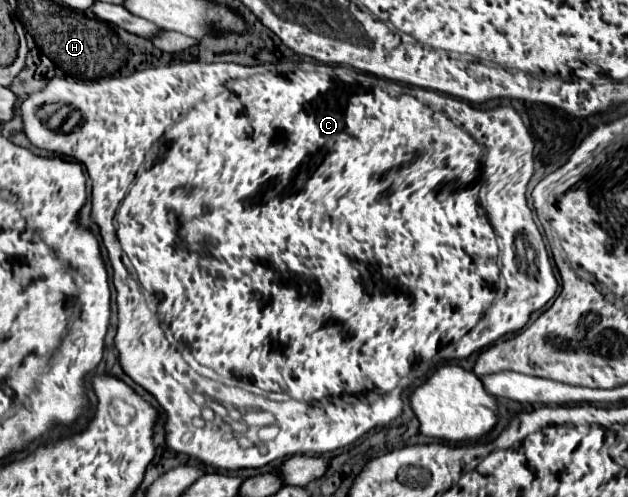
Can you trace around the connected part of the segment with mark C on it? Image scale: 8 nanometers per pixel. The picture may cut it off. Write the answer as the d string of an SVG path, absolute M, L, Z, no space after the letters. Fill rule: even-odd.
M191 61L169 67L151 67L135 71L129 77L111 77L91 83L53 79L43 91L33 93L19 105L19 117L23 119L29 141L37 149L85 165L93 181L91 221L99 225L99 235L115 271L113 283L119 311L115 345L119 349L119 363L123 371L147 389L165 409L167 445L177 453L185 453L217 469L257 469L293 455L329 453L353 445L371 429L393 425L403 413L401 394L416 379L431 373L441 361L467 359L507 335L517 335L529 323L531 315L541 311L557 291L557 279L543 247L543 237L533 223L526 201L527 186L533 175L535 143L513 107L499 105L481 109L443 93L391 83L389 79L379 79L341 65L281 61L243 67L237 63ZM51 103L65 103L81 111L83 123L73 127L71 133L53 131L39 117L39 109ZM481 175L484 175L487 187L483 205L479 189L471 187L471 183L477 185L481 181ZM123 253L131 259L139 283L135 283L125 267L121 259ZM525 259L527 271L515 271ZM139 285L157 297L155 311L153 305L147 305L145 291L139 291ZM209 421L221 433L205 429ZM261 427L275 427L275 435L265 441L257 439L257 429ZM236 428L245 428L242 443L249 443L249 449L241 449L237 443L221 439L221 434L232 439Z

